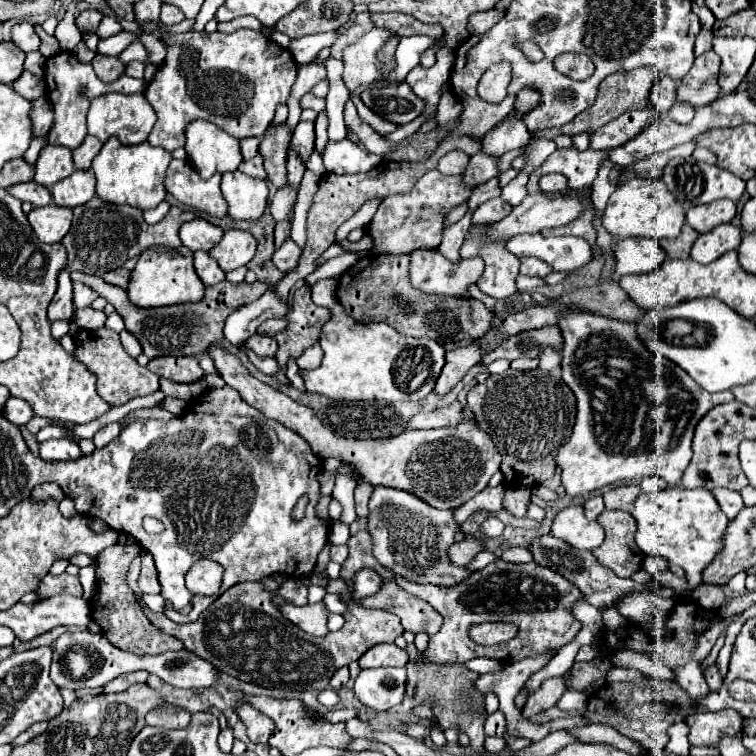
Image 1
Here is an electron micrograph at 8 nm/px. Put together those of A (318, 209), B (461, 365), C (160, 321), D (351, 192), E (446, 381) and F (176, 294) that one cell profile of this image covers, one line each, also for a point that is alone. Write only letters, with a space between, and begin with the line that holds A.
A D
B E
C
F

